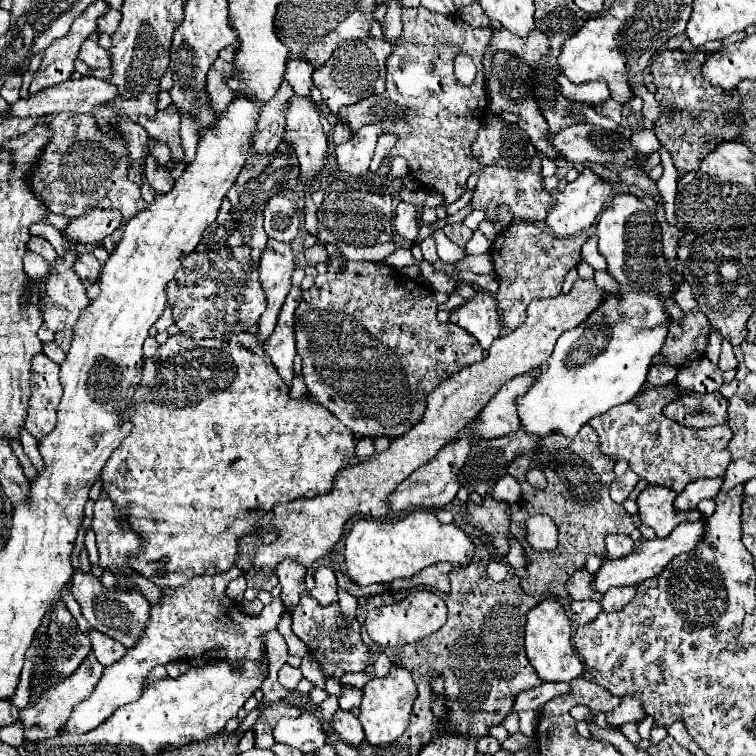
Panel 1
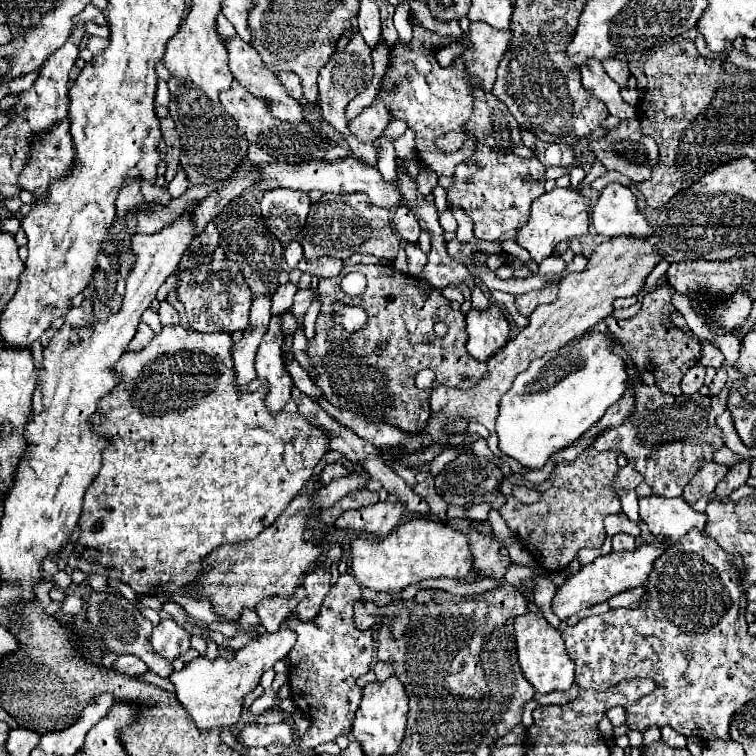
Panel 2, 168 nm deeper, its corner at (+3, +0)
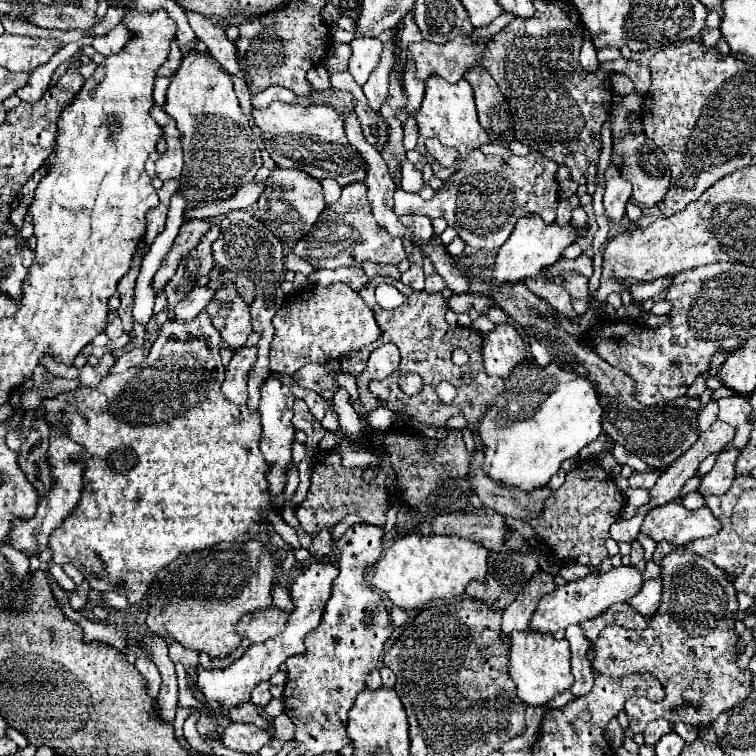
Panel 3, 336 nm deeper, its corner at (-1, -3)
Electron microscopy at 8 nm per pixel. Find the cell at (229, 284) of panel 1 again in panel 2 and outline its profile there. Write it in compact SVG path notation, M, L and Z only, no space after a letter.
M211 261L201 265L199 269L179 271L179 287L177 287L179 301L185 305L189 323L197 331L243 331L249 323L249 309L251 309L251 289L243 279L235 261Z

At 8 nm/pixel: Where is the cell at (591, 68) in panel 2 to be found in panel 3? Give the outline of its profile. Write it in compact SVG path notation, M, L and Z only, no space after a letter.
M585 32L583 36L583 48L581 48L581 66L589 72L599 70L599 60L597 60L597 52L593 50L593 44L589 40L589 34Z

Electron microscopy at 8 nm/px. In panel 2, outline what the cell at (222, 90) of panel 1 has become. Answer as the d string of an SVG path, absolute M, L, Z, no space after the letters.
M233 83L229 91L223 91L223 95L219 95L223 107L233 115L233 119L239 123L239 127L245 131L247 141L259 145L267 155L271 155L277 161L287 161L287 163L303 163L303 161L311 161L311 159L325 159L325 161L337 161L337 159L345 159L349 157L349 149L343 141L331 141L331 139L323 139L323 135L309 125L309 121L305 119L303 123L295 125L289 121L281 121L277 119L271 111L269 111L269 99L265 97L255 97L251 95L245 87L241 87L239 83Z

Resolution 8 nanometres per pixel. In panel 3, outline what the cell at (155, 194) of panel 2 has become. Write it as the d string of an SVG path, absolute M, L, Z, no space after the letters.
M159 204L159 206L155 206L155 208L151 208L151 210L147 212L147 234L145 234L147 248L149 248L149 244L155 240L155 236L165 228L167 212L169 212L169 208L167 208L165 204Z

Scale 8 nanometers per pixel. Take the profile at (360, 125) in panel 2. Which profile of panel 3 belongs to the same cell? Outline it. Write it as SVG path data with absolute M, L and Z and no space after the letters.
M383 36L383 54L381 54L381 62L377 64L377 68L371 72L367 84L363 86L363 92L367 96L367 106L373 112L379 112L381 104L387 100L387 92L389 92L389 70L395 64L395 46L393 46L393 38L391 36Z

